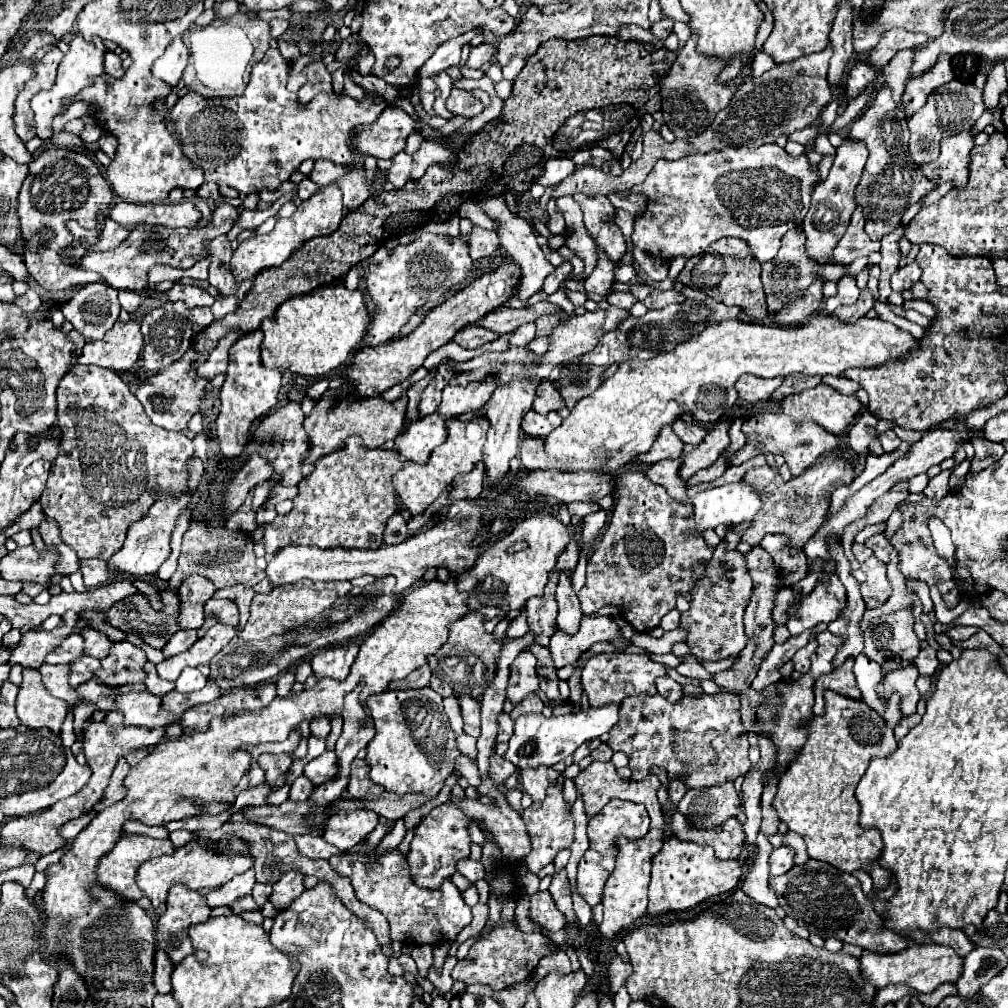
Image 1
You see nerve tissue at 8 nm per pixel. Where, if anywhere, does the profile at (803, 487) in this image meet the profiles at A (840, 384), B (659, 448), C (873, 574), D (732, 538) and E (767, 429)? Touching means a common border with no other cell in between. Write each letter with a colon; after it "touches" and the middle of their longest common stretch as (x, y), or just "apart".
A: apart
B: apart
C: apart
D: touches (744, 531)
E: touches (816, 461)

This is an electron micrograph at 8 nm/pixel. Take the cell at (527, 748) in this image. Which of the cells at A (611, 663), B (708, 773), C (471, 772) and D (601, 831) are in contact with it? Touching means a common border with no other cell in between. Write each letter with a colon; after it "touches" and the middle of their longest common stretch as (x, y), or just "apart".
A: touches (605, 704)
B: touches (617, 719)
C: apart
D: apart

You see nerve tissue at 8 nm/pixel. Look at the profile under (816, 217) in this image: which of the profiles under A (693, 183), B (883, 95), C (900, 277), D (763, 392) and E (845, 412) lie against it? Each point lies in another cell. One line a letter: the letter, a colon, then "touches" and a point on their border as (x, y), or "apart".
A: touches (809, 204)
B: touches (864, 165)
C: apart
D: apart
E: apart

